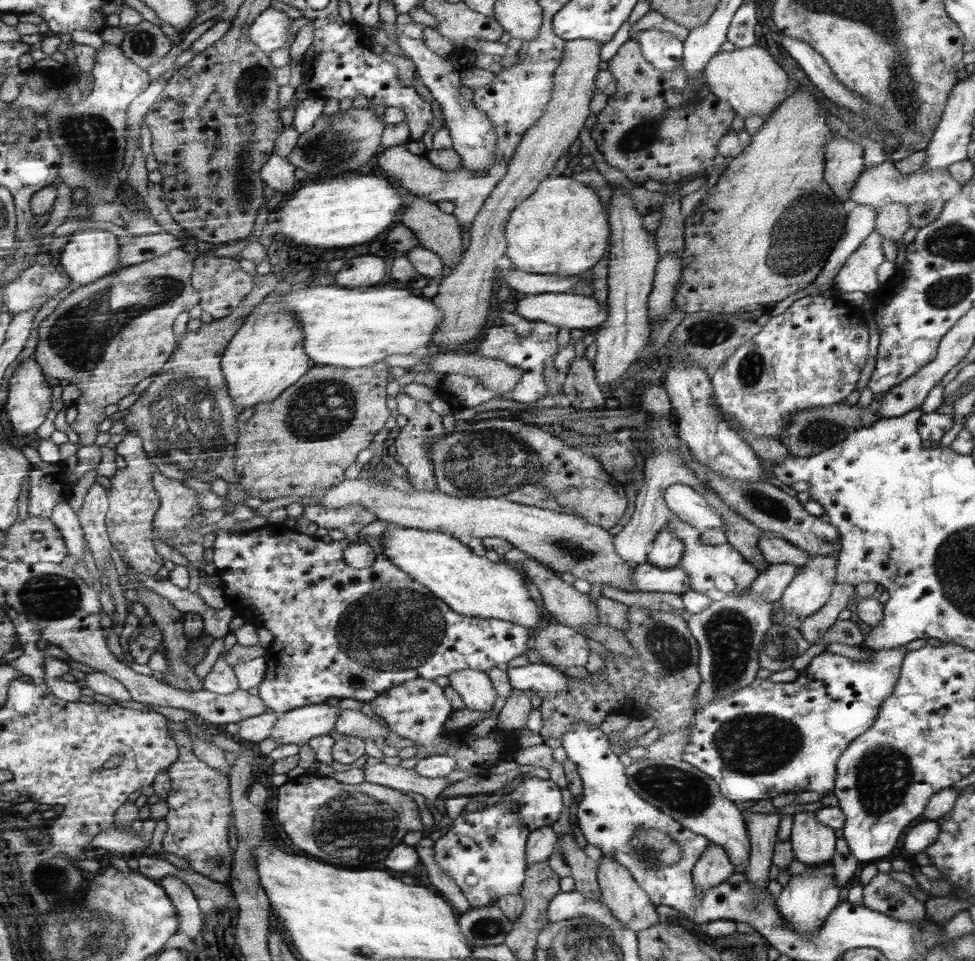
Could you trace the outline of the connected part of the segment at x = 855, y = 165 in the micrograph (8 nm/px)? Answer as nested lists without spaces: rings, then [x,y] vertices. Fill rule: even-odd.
[[[842,135],[832,137],[825,148],[825,181],[840,203],[849,205],[852,187],[865,171],[865,150]]]

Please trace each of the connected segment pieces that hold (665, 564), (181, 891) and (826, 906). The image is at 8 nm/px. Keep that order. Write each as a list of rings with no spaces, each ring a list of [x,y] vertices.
[[[664,527],[651,542],[647,554],[650,564],[658,568],[676,568],[682,562],[685,542],[668,527]]]
[[[166,875],[162,878],[162,886],[165,892],[173,900],[179,916],[179,932],[187,934],[191,940],[203,927],[202,912],[198,907],[196,896],[190,885],[176,875]]]
[[[832,860],[823,862],[823,865],[808,867],[807,871],[792,876],[786,887],[774,900],[774,906],[782,915],[786,924],[801,935],[813,935],[821,929],[825,918],[840,905],[840,890],[834,878],[834,865]]]

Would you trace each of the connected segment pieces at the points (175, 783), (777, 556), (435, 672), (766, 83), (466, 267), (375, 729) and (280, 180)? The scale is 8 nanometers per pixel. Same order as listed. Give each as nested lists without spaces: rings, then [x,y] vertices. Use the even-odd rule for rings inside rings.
[[[172,731],[173,739],[180,746],[180,758],[168,770],[170,792],[165,796],[169,811],[164,820],[168,830],[162,841],[163,854],[186,858],[190,869],[206,878],[228,885],[232,880],[234,856],[228,843],[231,816],[234,817],[229,777],[206,765],[194,752],[193,740],[186,731]],[[216,862],[218,867],[211,867]]]
[[[764,533],[759,538],[758,546],[767,562],[772,564],[790,563],[795,564],[799,569],[808,562],[810,556],[810,553],[773,533]]]
[[[376,519],[367,527],[359,532],[359,538],[365,538],[375,552],[375,559],[372,566],[368,568],[352,568],[344,562],[344,549],[349,546],[350,540],[344,538],[341,540],[333,540],[332,542],[324,542],[322,538],[310,536],[300,533],[285,524],[275,526],[263,526],[247,531],[230,531],[230,529],[216,529],[216,539],[212,547],[213,562],[217,568],[216,574],[220,577],[222,592],[226,598],[226,606],[230,606],[235,615],[241,617],[249,624],[256,628],[266,628],[273,636],[272,642],[266,648],[264,660],[266,660],[266,671],[264,680],[259,686],[257,694],[262,703],[267,706],[270,713],[285,713],[297,708],[308,705],[324,704],[329,697],[357,699],[359,701],[370,702],[378,699],[382,693],[390,688],[398,687],[400,684],[408,683],[410,680],[425,679],[435,681],[440,676],[448,676],[456,671],[482,671],[486,672],[493,667],[522,668],[530,664],[529,660],[524,656],[529,647],[530,632],[521,625],[513,624],[510,621],[497,620],[494,618],[482,619],[478,617],[462,616],[454,609],[451,609],[444,601],[441,601],[426,588],[426,585],[420,584],[410,575],[406,574],[398,565],[395,565],[386,555],[383,549],[381,538],[383,532],[387,530],[390,522]]]
[[[752,45],[746,48],[736,47],[733,51],[720,51],[708,61],[703,76],[709,91],[722,97],[722,100],[729,101],[734,112],[743,119],[752,114],[766,118],[786,98],[788,76],[762,46]]]
[[[590,39],[565,41],[564,54],[557,66],[553,79],[553,91],[543,115],[533,124],[518,144],[516,155],[510,159],[509,172],[497,185],[497,189],[486,200],[484,207],[473,221],[470,232],[470,245],[463,254],[463,260],[455,266],[451,274],[440,282],[440,290],[432,300],[445,314],[443,322],[434,332],[434,346],[440,346],[442,352],[464,348],[466,344],[481,338],[490,308],[496,282],[496,262],[508,250],[505,232],[512,213],[522,201],[537,192],[538,185],[546,177],[556,173],[556,165],[577,147],[580,129],[590,116],[590,103],[597,90],[601,42]]]
[[[341,709],[341,712],[339,712],[339,720],[334,731],[340,732],[340,734],[358,736],[362,739],[386,739],[388,730],[389,728],[382,726],[374,718],[364,715],[362,711]]]
[[[273,155],[269,160],[266,160],[266,165],[262,167],[261,177],[262,180],[265,180],[265,184],[270,184],[272,192],[286,192],[285,198],[295,191],[298,184],[294,178],[295,170],[296,167],[294,164],[290,164],[288,159]]]

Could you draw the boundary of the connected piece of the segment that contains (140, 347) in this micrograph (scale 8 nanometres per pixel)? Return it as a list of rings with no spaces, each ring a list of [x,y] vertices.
[[[182,248],[174,249],[152,260],[124,267],[96,283],[75,288],[40,323],[35,357],[45,376],[69,380],[70,384],[82,391],[78,401],[73,404],[78,409],[78,415],[71,423],[71,428],[80,438],[81,446],[94,445],[98,436],[98,424],[107,418],[104,408],[118,404],[120,398],[128,396],[134,390],[134,386],[118,384],[138,384],[165,366],[170,354],[177,350],[174,348],[176,342],[170,340],[170,328],[178,314],[189,312],[201,302],[201,294],[190,282],[190,274],[193,274],[190,256]]]

